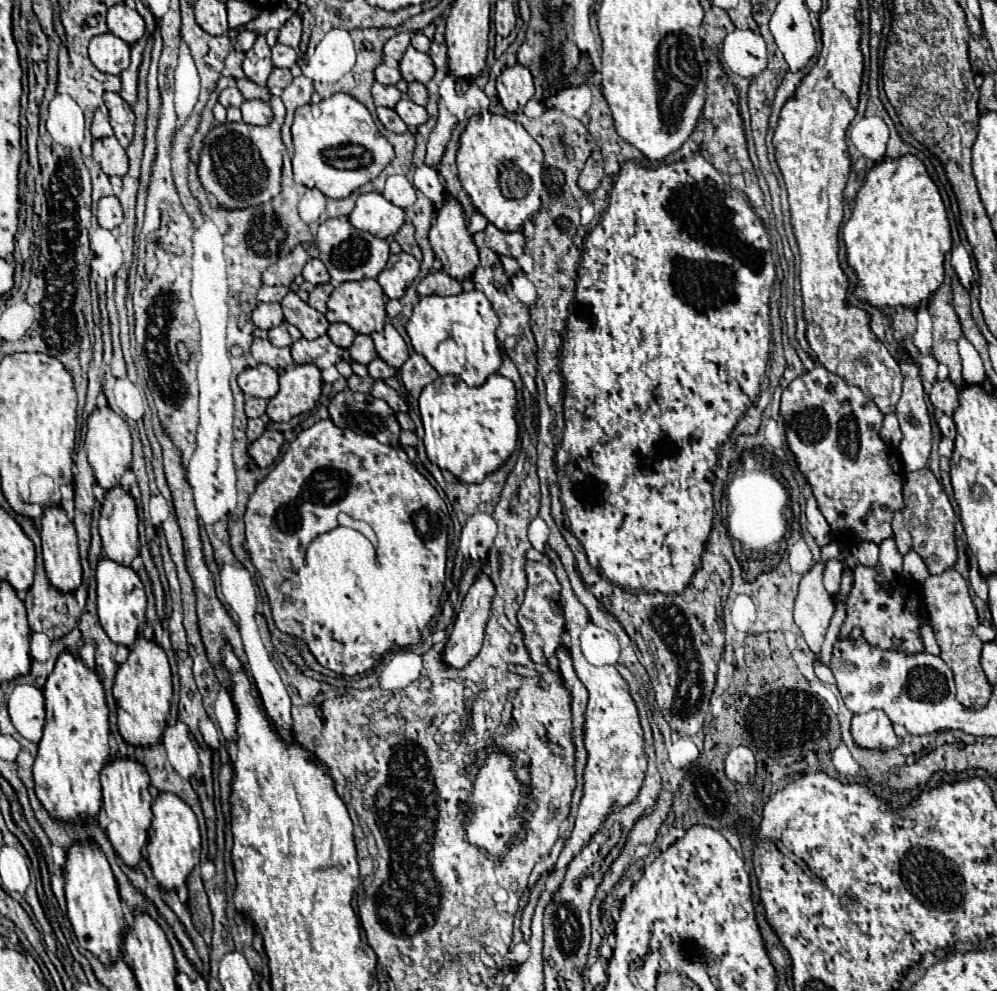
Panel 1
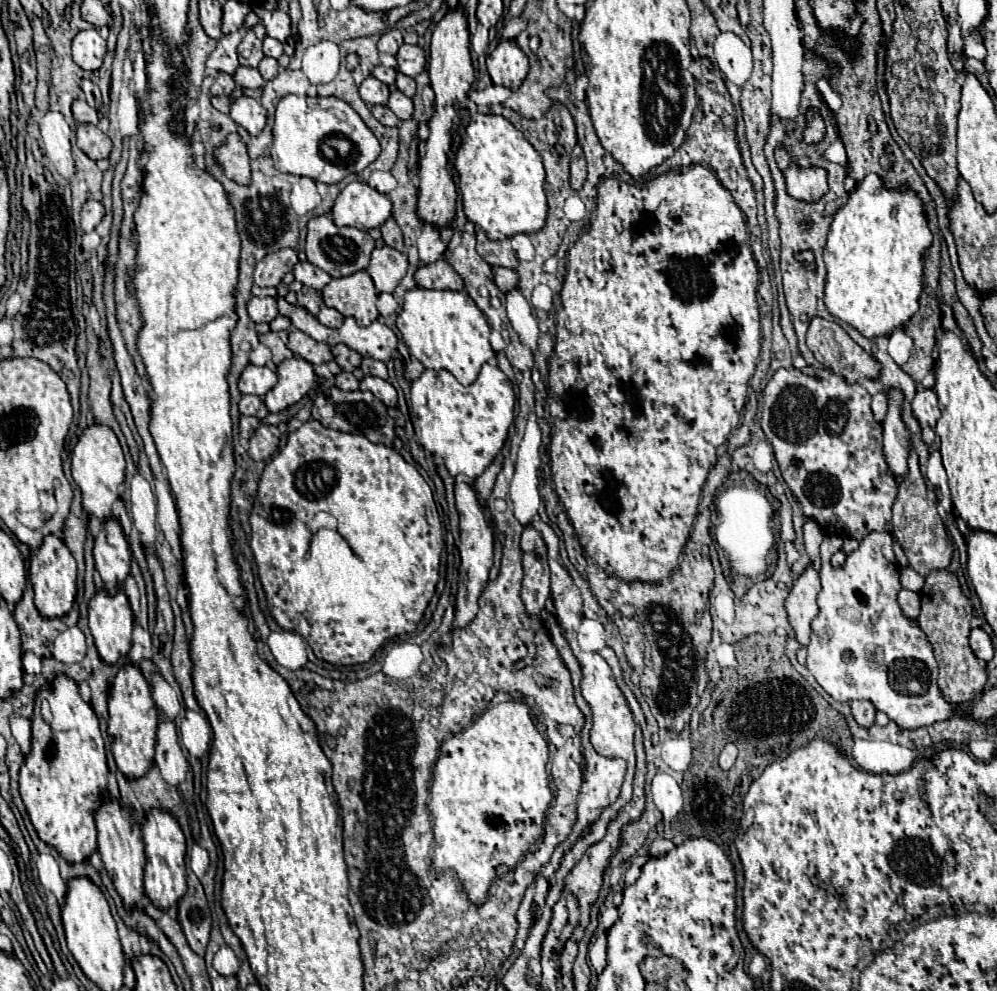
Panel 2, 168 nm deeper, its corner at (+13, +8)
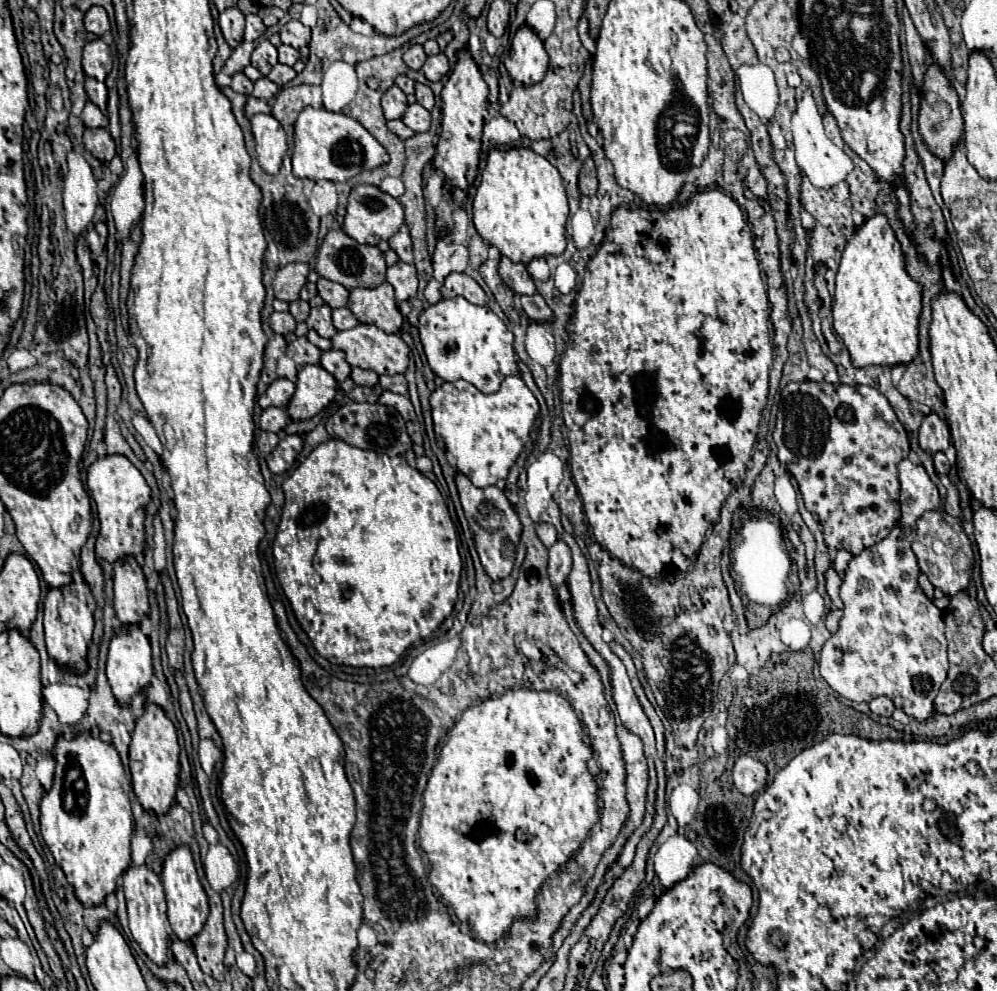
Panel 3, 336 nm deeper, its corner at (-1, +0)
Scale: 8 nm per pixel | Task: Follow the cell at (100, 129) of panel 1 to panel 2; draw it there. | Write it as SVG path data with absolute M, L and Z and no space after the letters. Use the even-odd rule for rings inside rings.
M81 98L73 102L73 116L77 122L87 122L87 124L97 124L97 112Z

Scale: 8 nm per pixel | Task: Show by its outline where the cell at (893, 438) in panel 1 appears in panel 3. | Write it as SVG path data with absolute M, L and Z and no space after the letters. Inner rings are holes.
M925 512L917 520L917 528L919 530L917 530L917 540L913 542L913 552L919 558L921 572L931 580L931 584L935 588L941 588L945 592L948 600L933 601L940 610L945 610L949 606L951 598L957 592L967 590L967 586L969 586L971 570L975 564L971 542L967 538L961 522L953 516L949 516L947 512Z

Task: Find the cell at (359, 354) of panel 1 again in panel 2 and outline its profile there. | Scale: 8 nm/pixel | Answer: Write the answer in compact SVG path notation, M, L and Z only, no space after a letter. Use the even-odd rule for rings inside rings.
M345 344L333 346L331 352L333 352L333 356L335 356L335 362L337 362L343 370L347 370L347 372L353 372L353 370L361 364L361 360L363 360L361 354L357 354L357 350L353 350L353 348L345 346Z

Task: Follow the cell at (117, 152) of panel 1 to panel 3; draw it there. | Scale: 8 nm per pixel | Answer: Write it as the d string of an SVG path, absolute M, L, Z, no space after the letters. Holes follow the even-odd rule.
M85 128L83 144L101 162L109 162L115 156L115 142L105 128Z

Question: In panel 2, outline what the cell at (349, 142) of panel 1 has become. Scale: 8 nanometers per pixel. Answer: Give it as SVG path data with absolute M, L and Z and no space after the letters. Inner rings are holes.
M285 96L277 104L273 124L273 156L277 170L307 176L323 184L337 184L345 176L361 172L377 160L379 140L365 126L361 116L337 96Z

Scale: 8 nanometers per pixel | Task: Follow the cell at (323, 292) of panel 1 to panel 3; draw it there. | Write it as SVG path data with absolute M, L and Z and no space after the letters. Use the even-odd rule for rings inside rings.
M327 304L319 306L319 308L311 308L311 314L307 318L307 326L313 328L321 338L331 338L337 332L331 322L331 308Z

